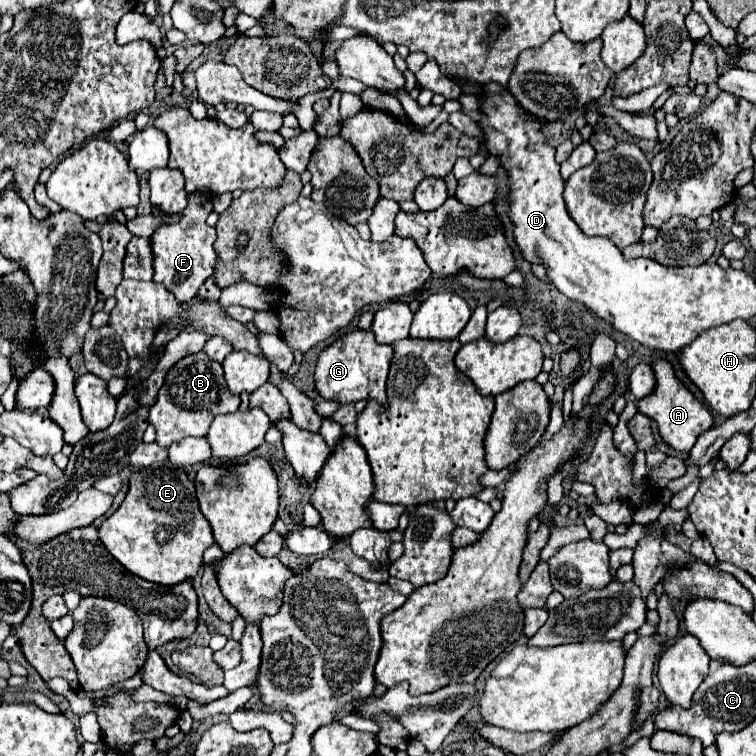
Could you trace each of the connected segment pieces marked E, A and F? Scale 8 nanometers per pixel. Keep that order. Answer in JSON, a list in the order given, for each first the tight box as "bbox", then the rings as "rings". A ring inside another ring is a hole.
[{"bbox":[98,465,214,585],"rings":[[[170,465],[134,471],[124,501],[102,521],[98,537],[128,571],[160,585],[176,585],[194,577],[202,565],[202,553],[214,543],[210,523],[198,511],[194,481]]]},{"bbox":[638,359,714,451],"rings":[[[656,359],[652,363],[652,371],[656,377],[656,387],[650,395],[638,399],[638,411],[648,415],[658,425],[664,443],[672,445],[676,451],[690,451],[696,443],[696,437],[710,429],[714,419],[710,411],[694,397],[694,393],[676,377],[676,371],[668,359]]]},{"bbox":[150,191,218,301],"rings":[[[194,191],[188,195],[188,207],[180,213],[180,221],[160,225],[150,237],[152,241],[150,247],[154,257],[152,259],[154,281],[162,283],[180,301],[190,301],[198,293],[198,287],[206,281],[206,277],[214,273],[214,267],[218,263],[218,253],[214,249],[216,231],[214,227],[206,225],[206,217],[212,211],[214,211],[214,195]]]}]

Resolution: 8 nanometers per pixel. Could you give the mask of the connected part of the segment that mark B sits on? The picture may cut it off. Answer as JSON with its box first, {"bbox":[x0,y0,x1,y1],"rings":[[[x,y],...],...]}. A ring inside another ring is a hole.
{"bbox":[150,351,240,447],"rings":[[[202,351],[188,355],[168,371],[164,387],[158,393],[156,403],[150,407],[150,423],[156,429],[156,443],[160,447],[170,447],[172,443],[192,435],[204,437],[212,425],[212,419],[220,413],[234,413],[240,407],[240,397],[232,395],[226,387],[222,365],[208,359]],[[180,401],[188,401],[188,407]]]}

